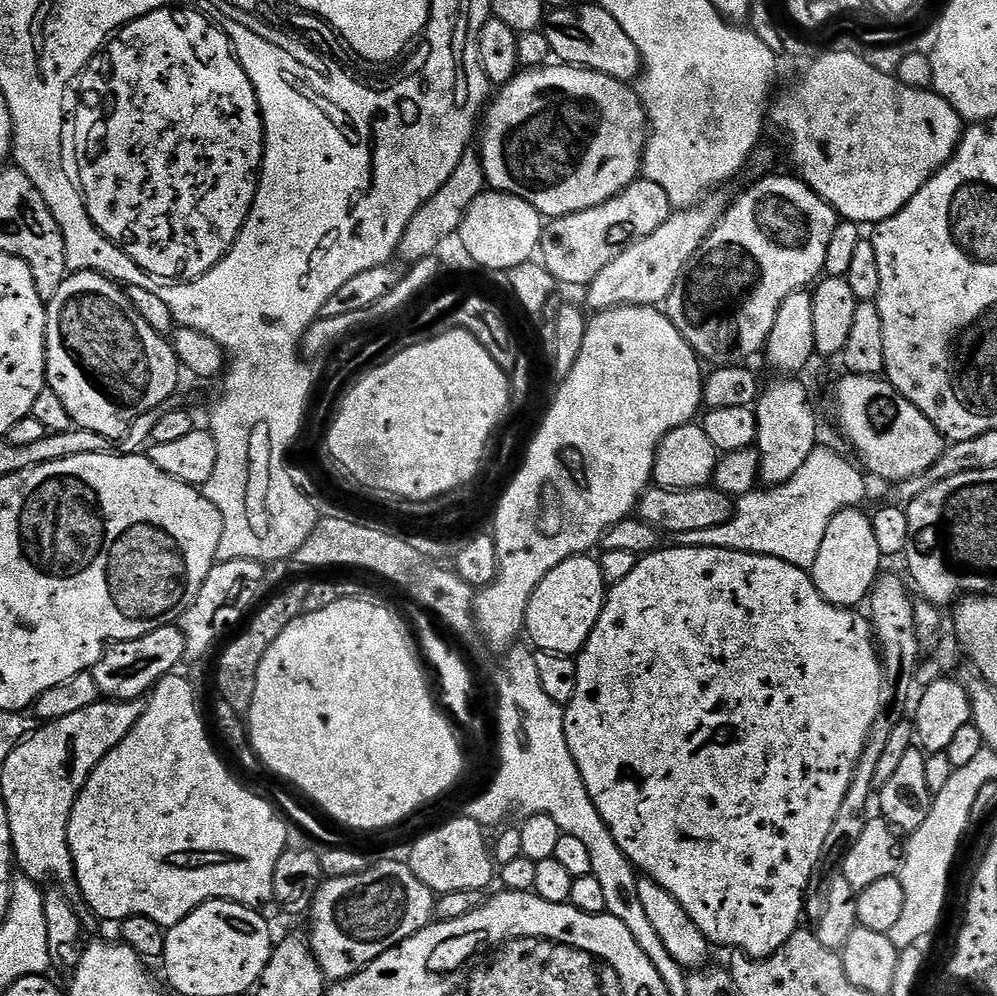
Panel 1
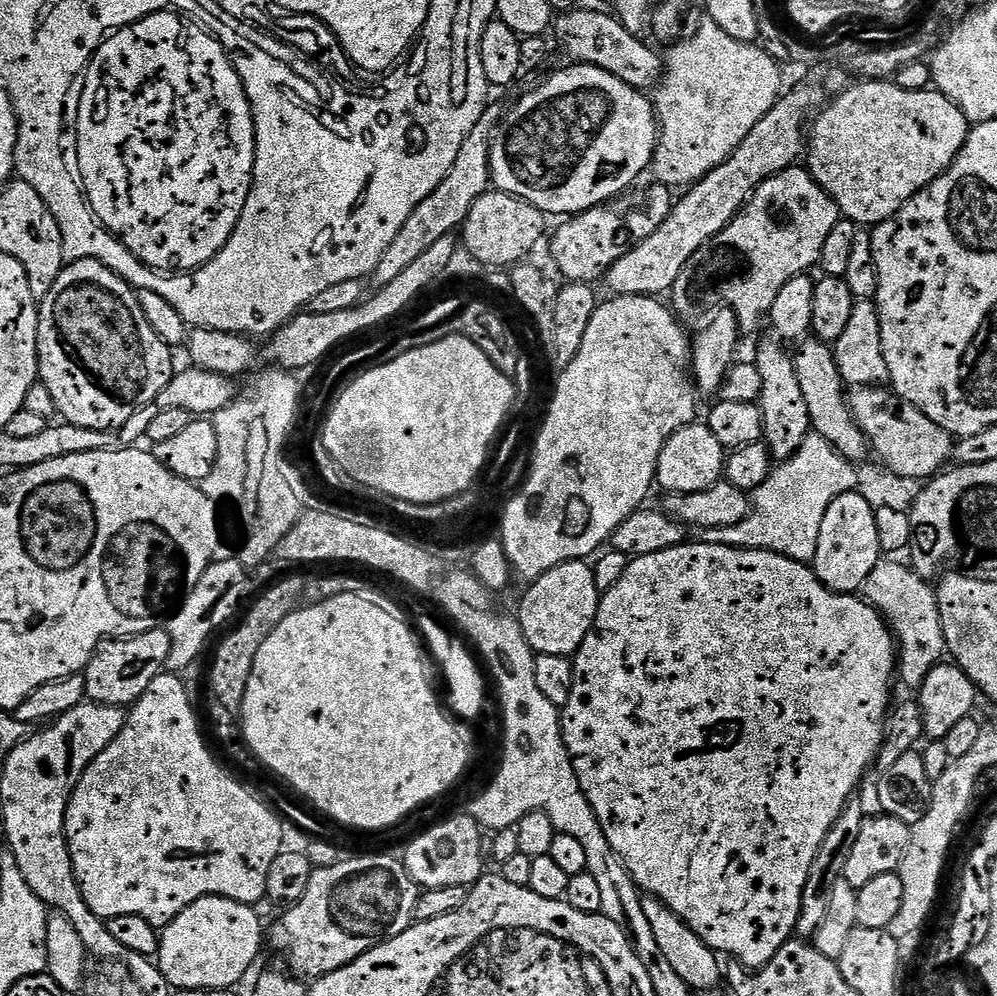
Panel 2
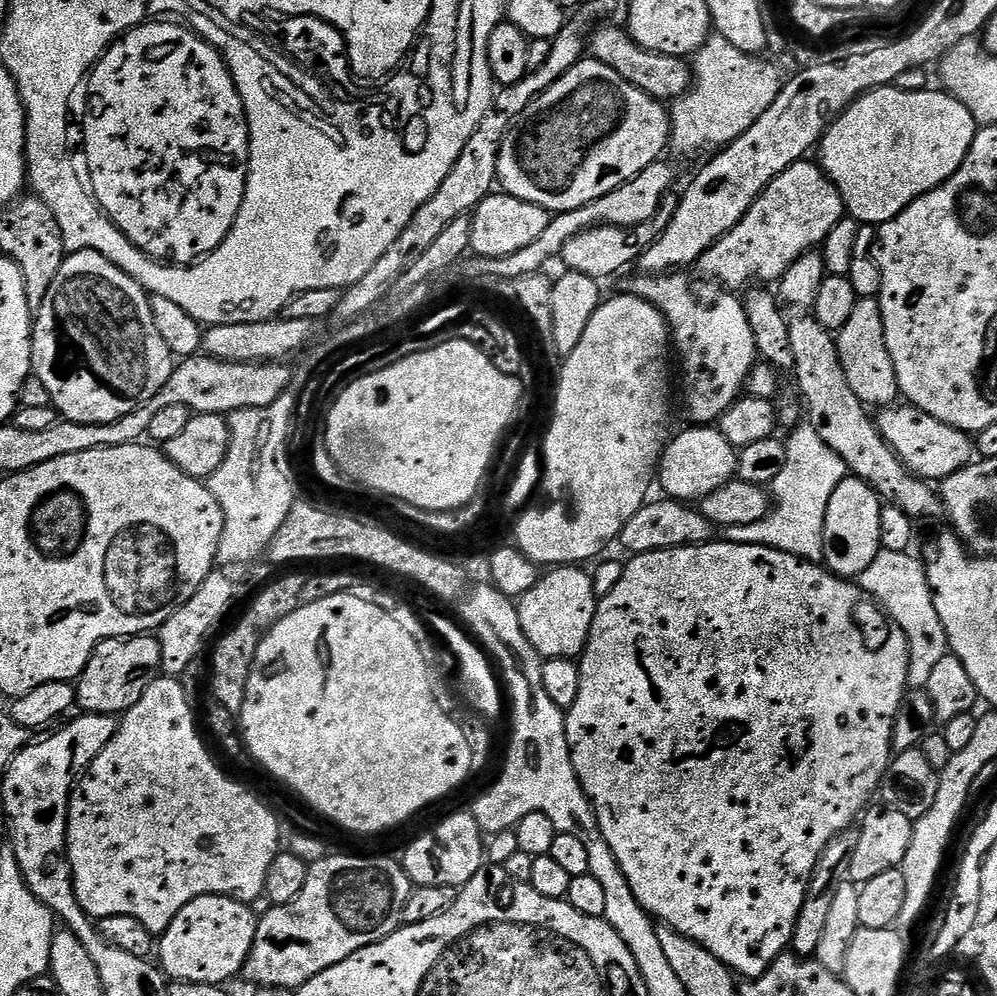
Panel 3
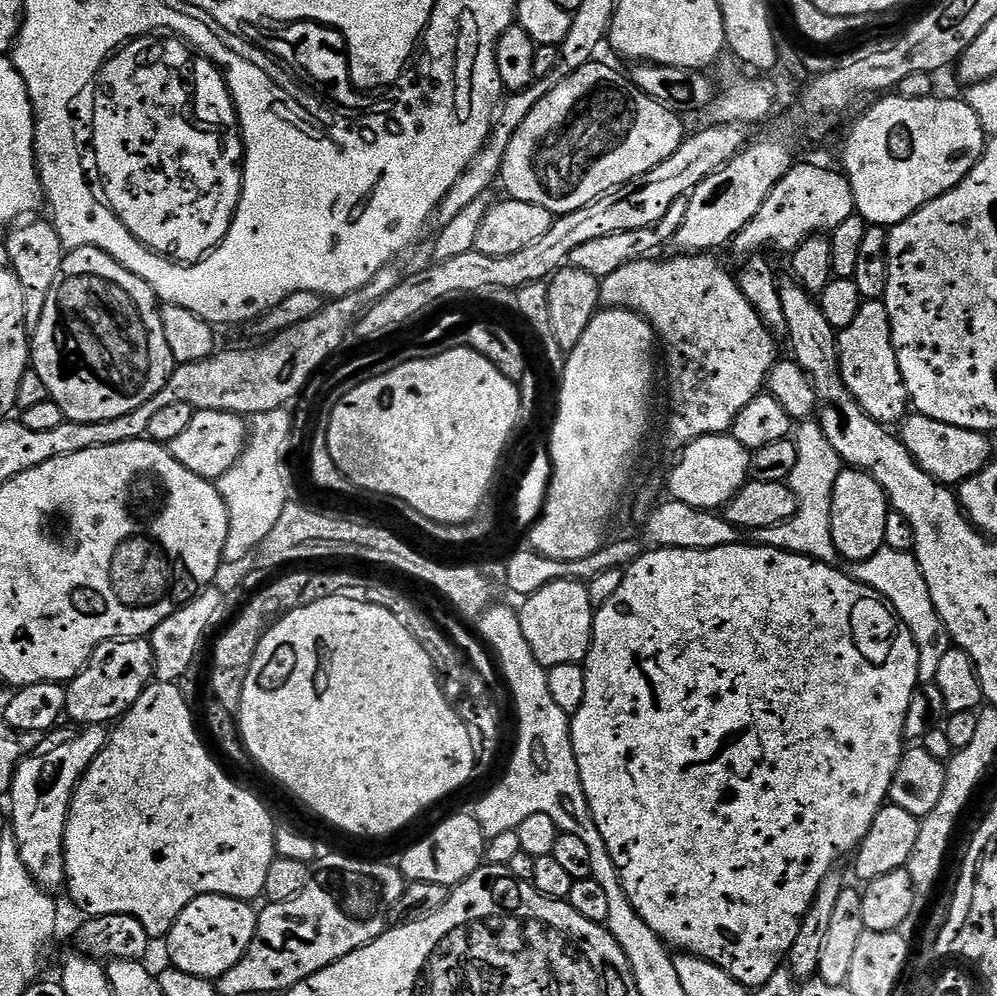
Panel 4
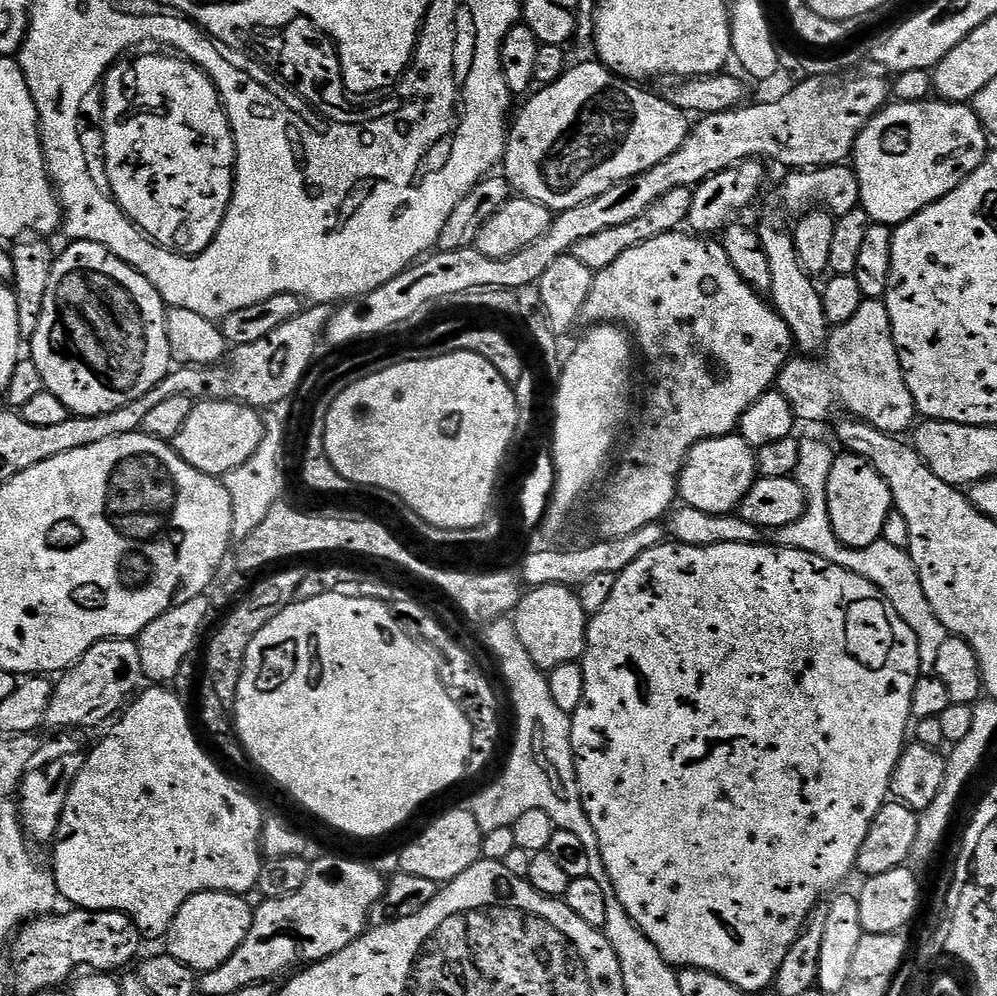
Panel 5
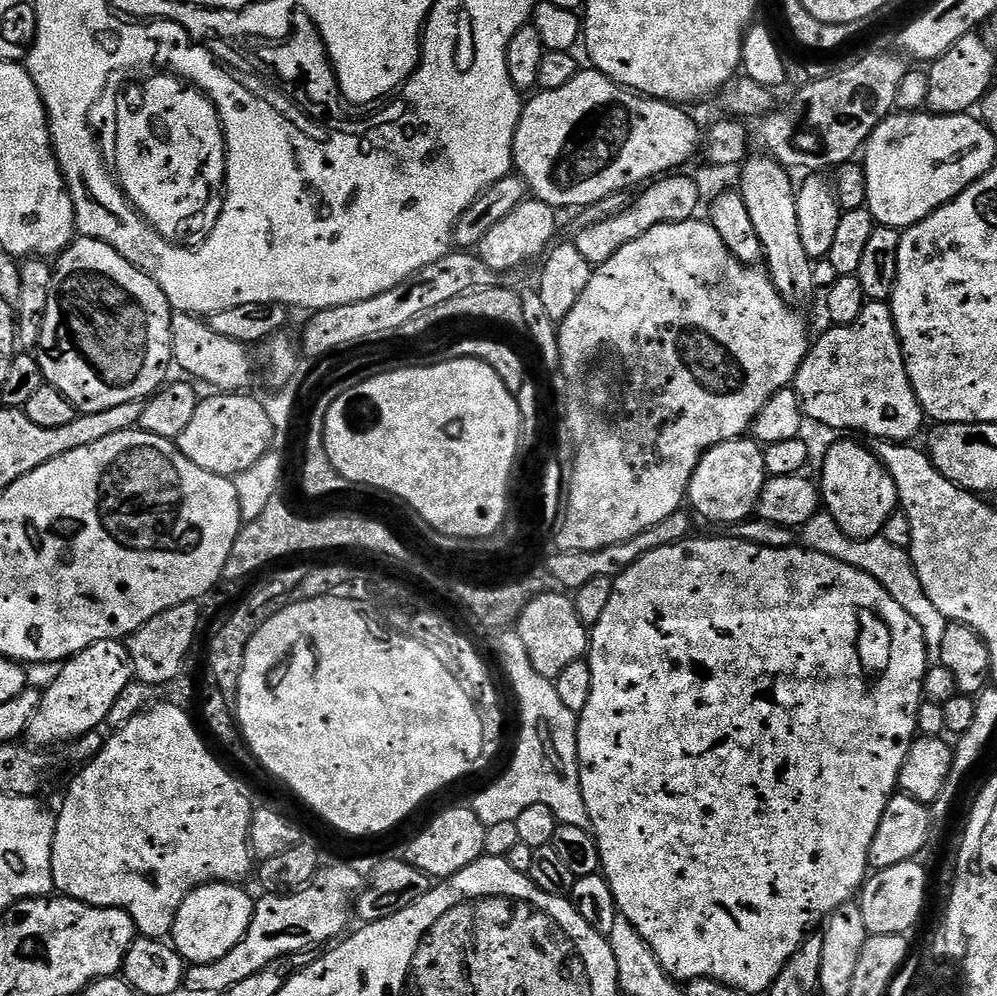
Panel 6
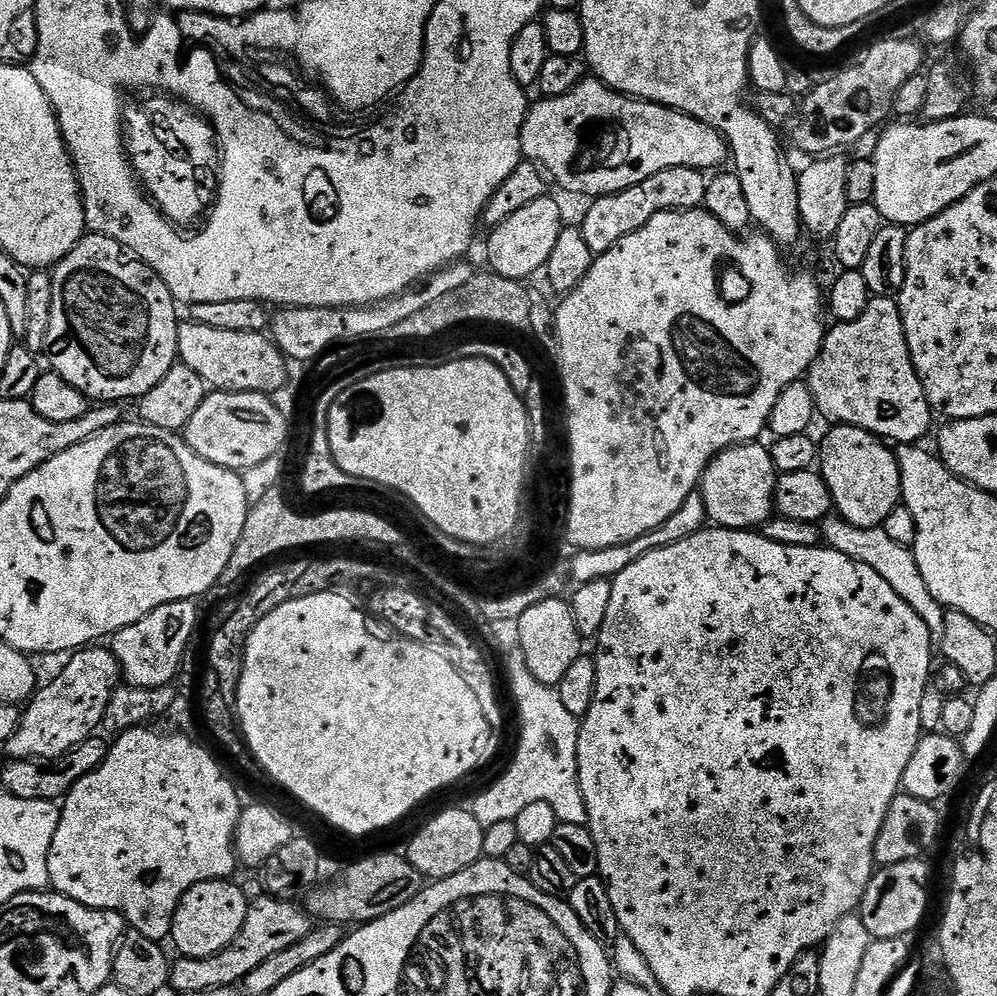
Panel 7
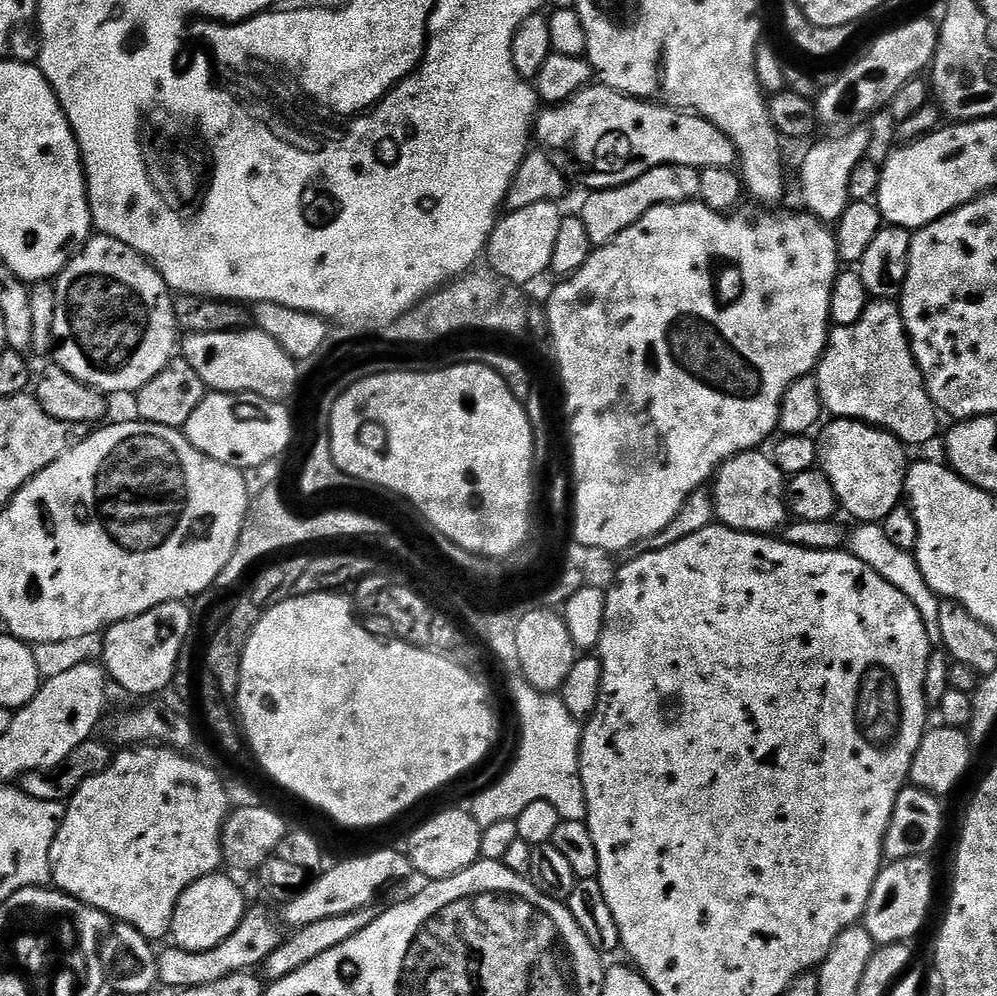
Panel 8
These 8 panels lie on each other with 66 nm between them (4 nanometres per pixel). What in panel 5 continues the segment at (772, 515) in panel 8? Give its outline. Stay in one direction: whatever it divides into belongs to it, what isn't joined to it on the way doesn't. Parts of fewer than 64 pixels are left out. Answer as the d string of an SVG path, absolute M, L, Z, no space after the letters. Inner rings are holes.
M738 434L719 436L698 442L690 450L688 461L680 472L678 496L694 510L726 516L739 509L742 498L746 498L757 479L756 449L751 448Z

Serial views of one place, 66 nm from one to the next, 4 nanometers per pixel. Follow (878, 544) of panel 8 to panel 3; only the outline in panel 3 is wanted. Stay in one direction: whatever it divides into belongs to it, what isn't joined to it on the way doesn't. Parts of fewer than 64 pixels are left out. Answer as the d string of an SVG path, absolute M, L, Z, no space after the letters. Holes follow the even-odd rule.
M801 422L786 436L786 466L782 466L778 478L770 486L771 508L762 522L750 526L734 526L723 529L725 541L734 544L761 544L786 554L794 554L799 560L820 562L824 559L824 527L826 506L830 506L830 494L838 490L838 482L849 475L847 466L818 438L818 430ZM916 560L906 561L901 568L880 567L876 566L871 569L870 595L906 634L910 650L909 689L927 689L930 678L938 666L938 661L950 654L942 618L938 618L938 610L934 610L934 598L930 590L927 567L921 561L919 564Z

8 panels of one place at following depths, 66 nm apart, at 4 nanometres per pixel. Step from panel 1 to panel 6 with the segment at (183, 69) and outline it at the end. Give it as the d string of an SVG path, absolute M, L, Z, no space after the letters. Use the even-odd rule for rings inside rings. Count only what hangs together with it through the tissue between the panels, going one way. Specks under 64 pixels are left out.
M163 74L164 76L152 76L140 88L140 96L136 96L129 106L128 112L124 112L116 120L116 168L114 164L114 176L121 188L124 190L128 201L136 207L137 212L148 221L148 225L162 238L169 240L172 244L181 246L195 246L203 244L204 239L214 230L214 226L220 217L220 211L224 205L224 194L226 191L226 177L228 174L228 147L224 144L224 127L220 121L220 115L213 104L212 99L205 96L199 88L181 80L175 74Z

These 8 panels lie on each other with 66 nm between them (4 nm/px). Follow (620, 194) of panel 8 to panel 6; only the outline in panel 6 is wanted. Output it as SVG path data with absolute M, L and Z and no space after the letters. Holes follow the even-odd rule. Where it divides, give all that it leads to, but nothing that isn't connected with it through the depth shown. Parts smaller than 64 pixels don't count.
M665 174L649 183L643 189L640 197L633 199L628 207L618 214L606 218L597 224L587 224L581 227L581 232L574 236L578 250L586 257L586 262L594 266L606 262L606 258L614 258L626 242L634 242L634 238L642 238L646 230L654 230L659 224L691 220L700 208L700 188L684 174ZM648 188L648 189L647 189Z

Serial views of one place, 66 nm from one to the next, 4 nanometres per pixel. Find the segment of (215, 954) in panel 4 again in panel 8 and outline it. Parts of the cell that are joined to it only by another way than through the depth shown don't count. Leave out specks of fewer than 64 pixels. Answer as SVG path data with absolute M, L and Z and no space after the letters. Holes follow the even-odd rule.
M213 874L194 882L178 898L178 906L172 919L171 939L179 948L190 949L192 952L209 952L218 946L218 942L226 942L230 934L242 922L246 911L244 892L225 874Z

